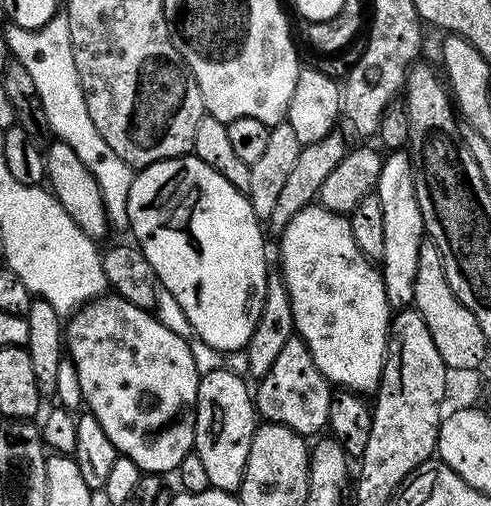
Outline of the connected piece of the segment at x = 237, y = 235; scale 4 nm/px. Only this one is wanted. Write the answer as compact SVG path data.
M192 156L168 158L142 166L134 173L131 196L127 196L127 216L128 229L133 230L132 241L147 256L164 293L179 300L179 308L183 308L191 328L211 348L226 352L244 350L251 332L255 332L270 276L270 271L265 270L266 235L248 197L227 184L203 160Z

